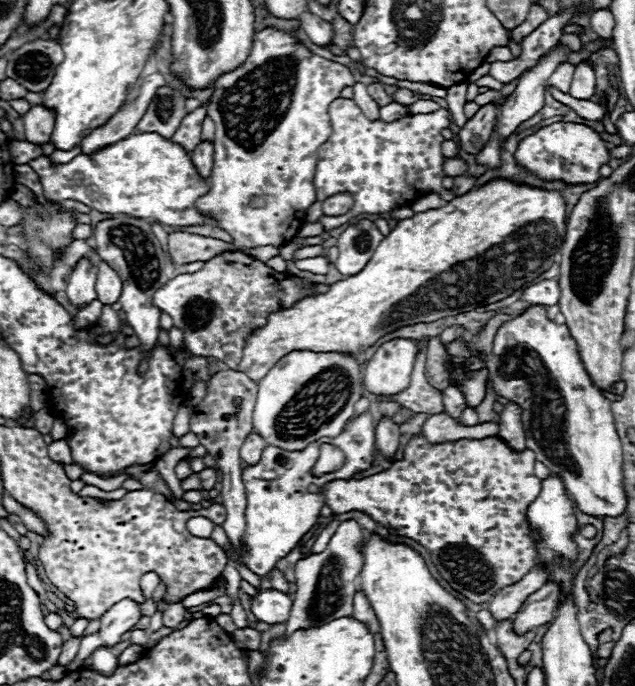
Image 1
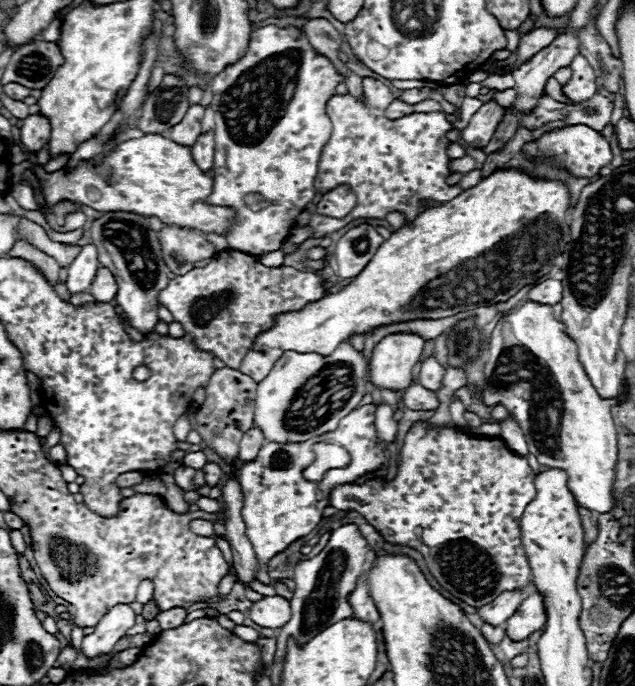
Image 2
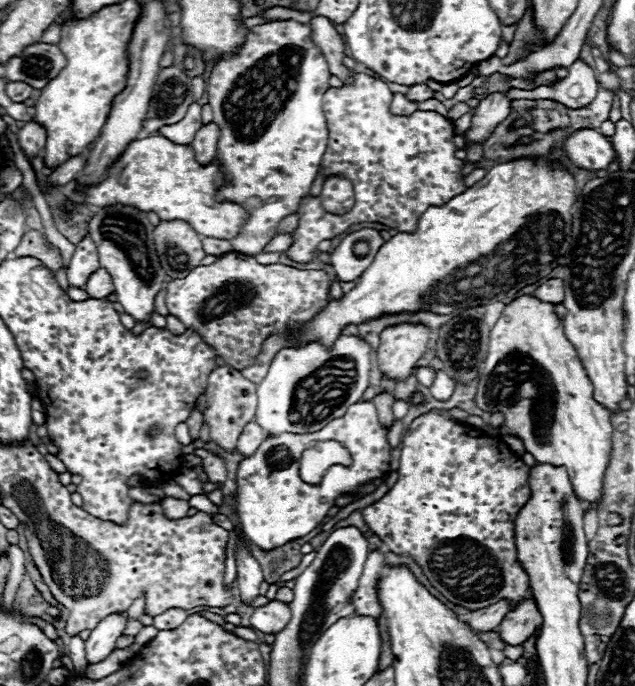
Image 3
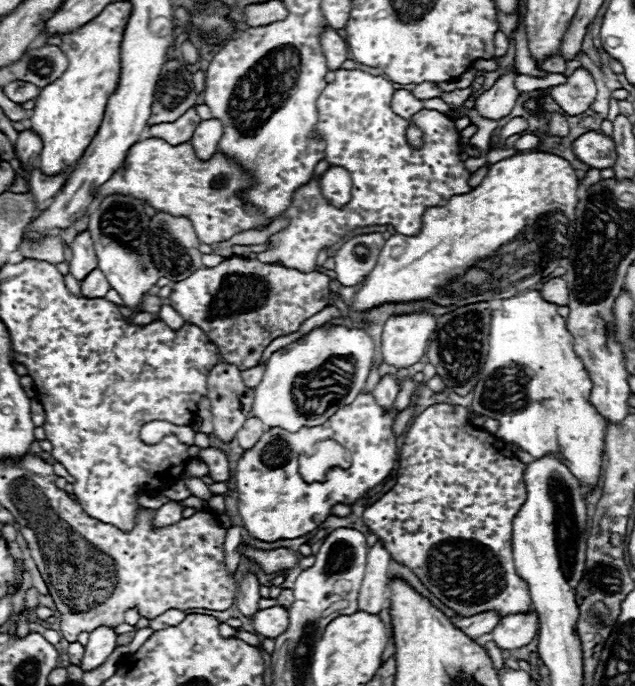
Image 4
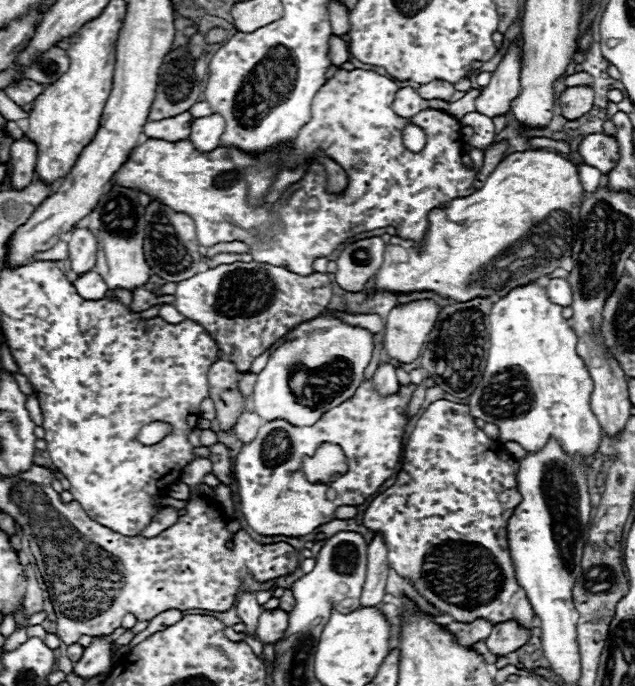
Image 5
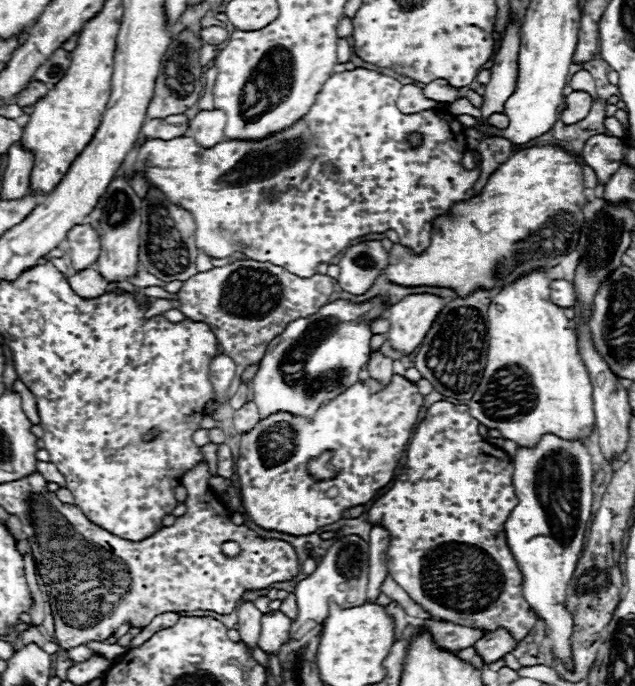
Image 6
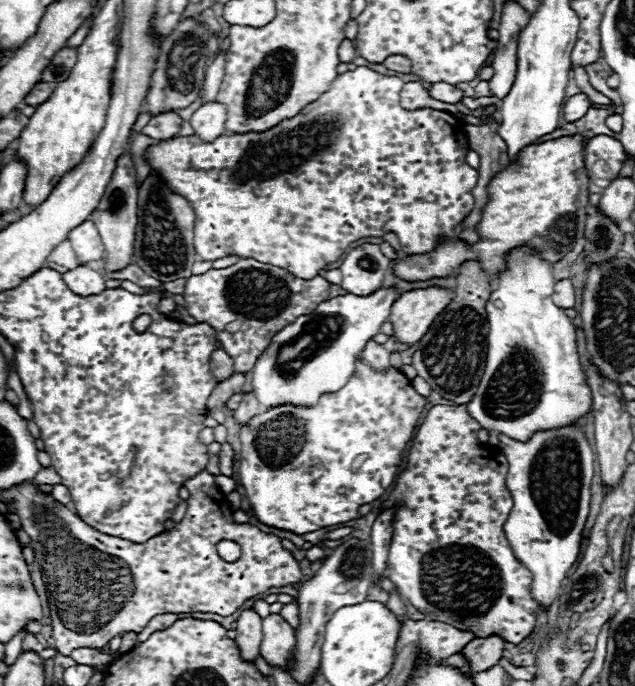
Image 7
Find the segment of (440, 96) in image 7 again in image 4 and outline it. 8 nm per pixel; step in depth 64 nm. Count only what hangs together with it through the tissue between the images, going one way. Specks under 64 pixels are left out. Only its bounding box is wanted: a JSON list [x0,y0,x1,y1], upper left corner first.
[412,82,444,100]

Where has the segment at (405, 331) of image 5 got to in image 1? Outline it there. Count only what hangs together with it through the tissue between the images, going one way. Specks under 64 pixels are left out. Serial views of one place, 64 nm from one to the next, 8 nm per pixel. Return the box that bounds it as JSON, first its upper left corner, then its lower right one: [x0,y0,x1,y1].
[364,338,420,394]

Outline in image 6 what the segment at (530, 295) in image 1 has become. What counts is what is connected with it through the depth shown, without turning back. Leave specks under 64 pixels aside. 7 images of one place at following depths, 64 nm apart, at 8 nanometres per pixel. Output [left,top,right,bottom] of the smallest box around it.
[550,280,574,308]

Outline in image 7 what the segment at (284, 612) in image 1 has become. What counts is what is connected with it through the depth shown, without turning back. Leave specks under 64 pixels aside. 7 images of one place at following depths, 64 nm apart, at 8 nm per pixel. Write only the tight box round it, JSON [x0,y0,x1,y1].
[260,614,296,670]

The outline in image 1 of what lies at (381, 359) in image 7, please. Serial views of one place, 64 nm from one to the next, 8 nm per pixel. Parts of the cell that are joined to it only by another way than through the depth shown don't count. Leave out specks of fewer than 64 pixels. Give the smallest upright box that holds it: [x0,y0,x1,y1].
[376,416,400,458]

